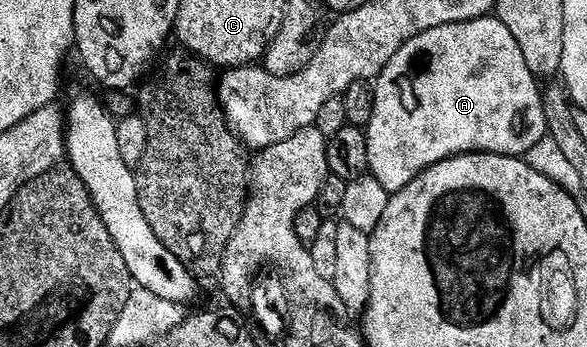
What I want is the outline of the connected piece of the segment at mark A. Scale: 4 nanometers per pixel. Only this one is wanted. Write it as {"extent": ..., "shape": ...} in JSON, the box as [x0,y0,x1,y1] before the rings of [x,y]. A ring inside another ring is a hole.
{"extent":[365,17,548,193],"shape":[[[484,17],[465,21],[464,23],[450,23],[441,25],[437,29],[429,29],[413,41],[409,41],[399,52],[391,58],[389,65],[385,65],[383,72],[374,80],[375,104],[373,105],[373,117],[369,125],[365,128],[368,145],[368,165],[370,174],[375,176],[377,181],[381,181],[383,188],[394,193],[405,189],[422,173],[427,167],[432,167],[435,163],[440,163],[446,159],[451,159],[455,155],[470,155],[472,153],[486,153],[489,155],[514,155],[516,157],[526,156],[537,141],[548,138],[547,126],[545,125],[545,109],[543,108],[543,92],[540,80],[525,65],[525,57],[521,54],[521,48],[517,46],[517,40],[513,33],[505,29],[505,25],[498,17]]]}

